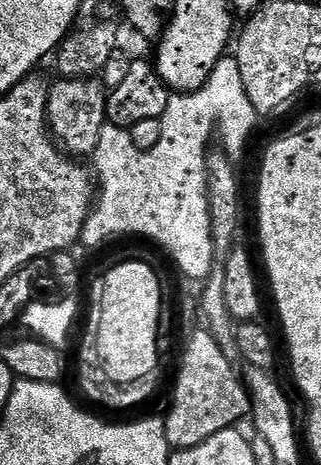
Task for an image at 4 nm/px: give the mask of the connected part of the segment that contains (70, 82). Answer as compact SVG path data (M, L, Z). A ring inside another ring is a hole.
M98 77L59 78L47 91L47 124L58 145L70 157L87 160L97 148L99 134L108 125L107 95L109 90Z

